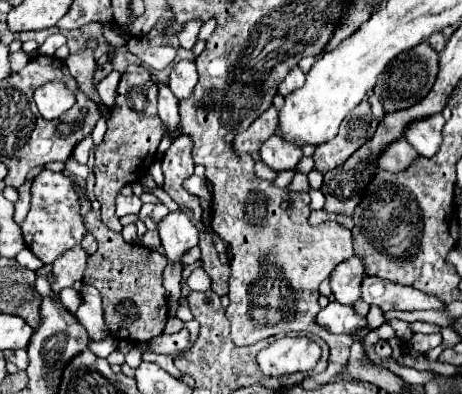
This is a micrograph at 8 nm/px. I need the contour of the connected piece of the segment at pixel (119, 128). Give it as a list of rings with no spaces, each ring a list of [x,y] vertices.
[[[130,65],[120,79],[118,91],[116,91],[116,105],[110,107],[110,119],[108,119],[108,131],[102,139],[102,143],[96,147],[96,163],[94,163],[94,195],[102,205],[102,221],[114,229],[120,231],[122,225],[118,217],[114,215],[114,197],[116,193],[128,185],[136,183],[140,177],[148,173],[148,167],[156,159],[156,147],[162,139],[162,121],[156,113],[158,105],[158,85],[152,81],[148,69],[144,65]]]

